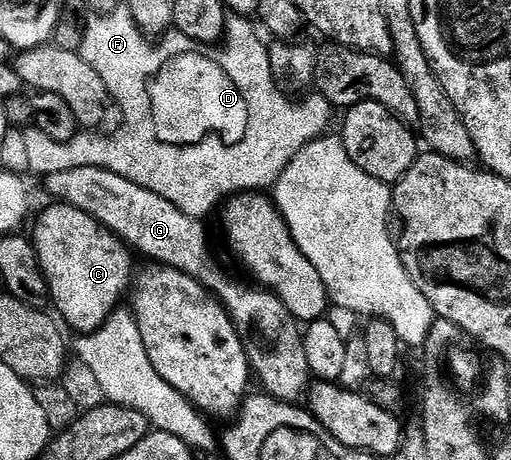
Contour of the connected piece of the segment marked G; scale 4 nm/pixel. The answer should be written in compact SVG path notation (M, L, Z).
M102 165L60 171L47 176L44 183L47 191L66 205L90 201L88 212L98 220L99 226L105 227L127 246L135 250L138 248L144 256L151 257L151 262L170 265L206 286L221 301L239 333L249 342L250 368L256 381L266 388L263 390L269 396L279 403L294 403L302 392L302 396L307 392L312 374L304 355L304 333L299 322L275 292L254 283L245 285L232 274L226 273L225 267L214 258L210 250L210 241L206 238L206 229L201 220L189 217L168 199L121 178L109 167Z

